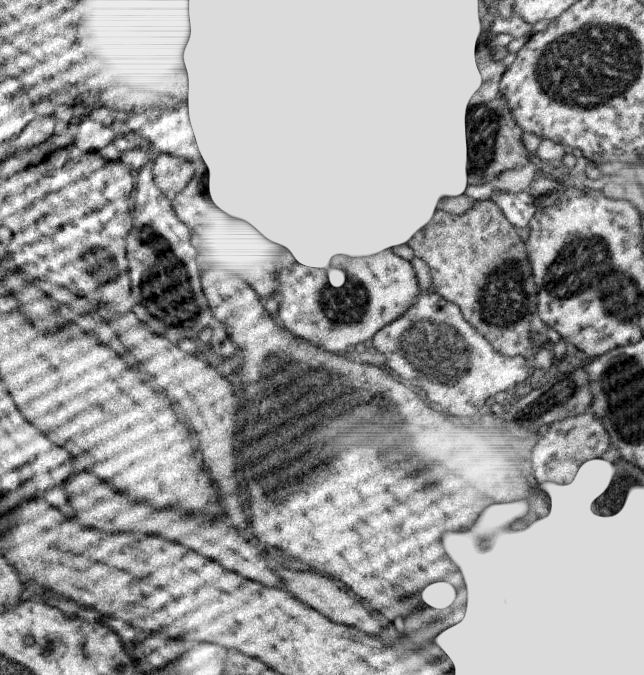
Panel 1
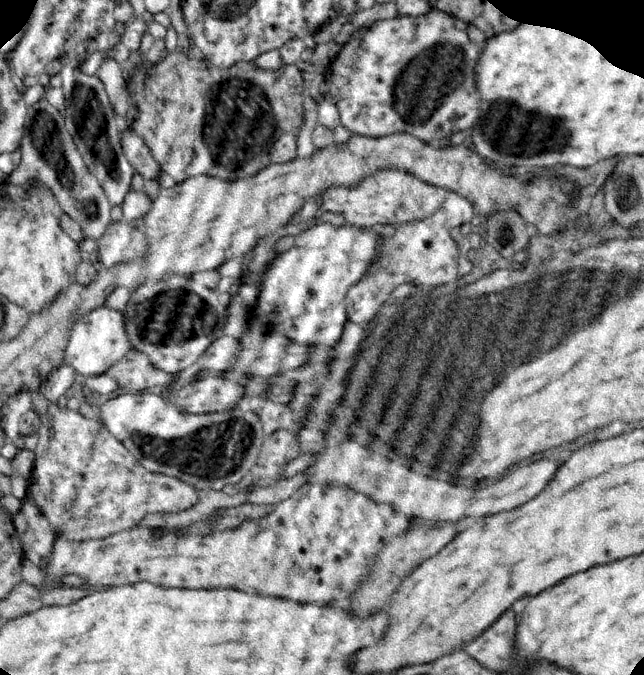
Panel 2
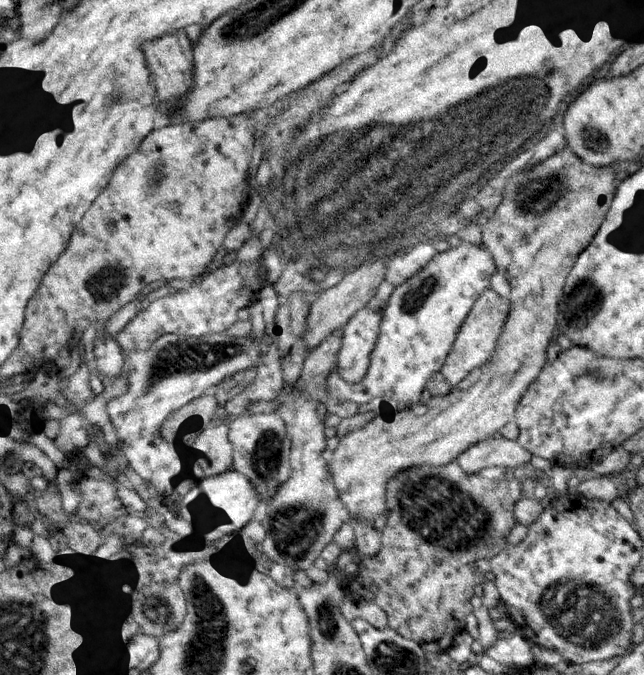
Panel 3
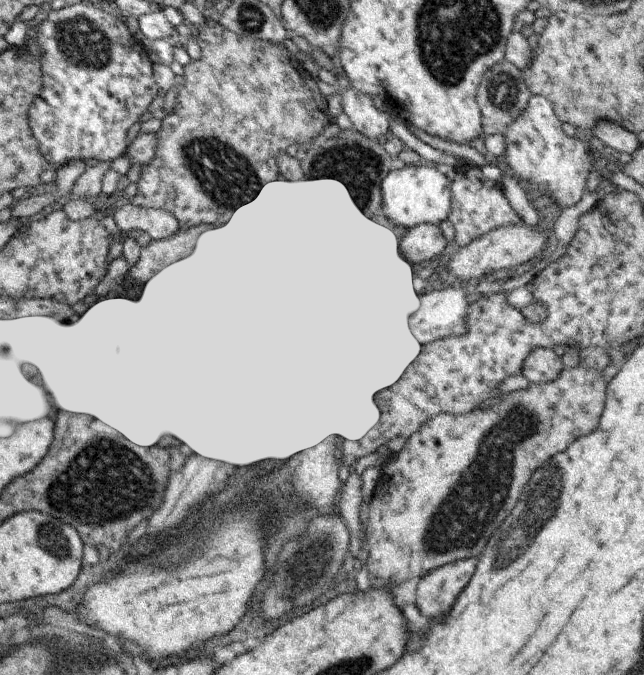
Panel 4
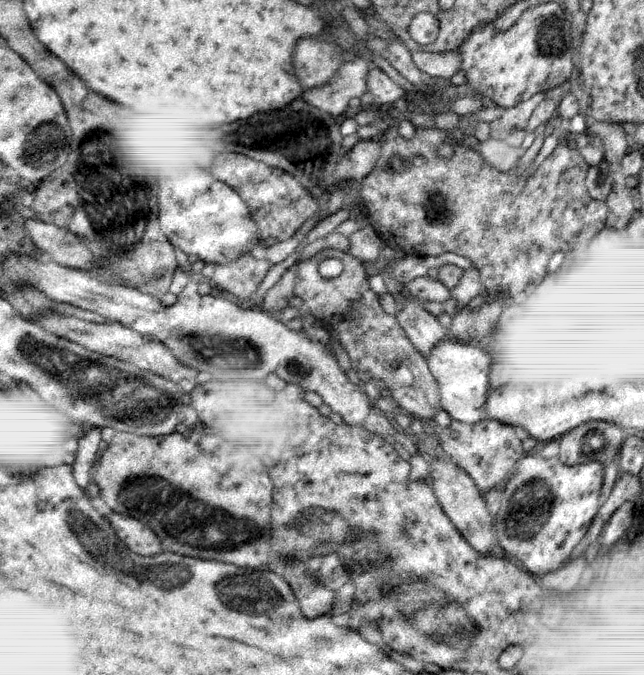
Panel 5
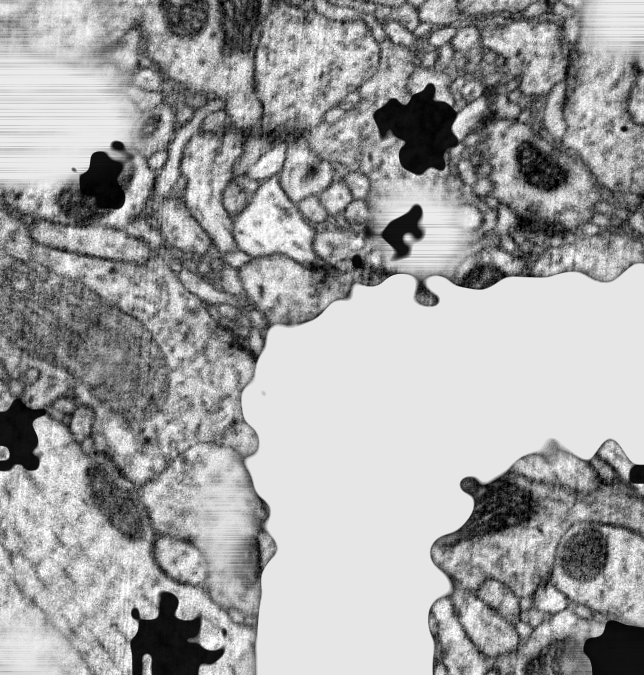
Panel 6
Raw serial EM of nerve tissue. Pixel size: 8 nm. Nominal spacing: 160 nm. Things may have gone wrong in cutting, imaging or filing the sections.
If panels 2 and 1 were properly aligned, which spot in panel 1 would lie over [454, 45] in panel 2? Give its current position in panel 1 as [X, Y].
[638, 285]

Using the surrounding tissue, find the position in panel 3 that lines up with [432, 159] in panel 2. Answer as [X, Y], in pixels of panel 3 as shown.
[531, 336]

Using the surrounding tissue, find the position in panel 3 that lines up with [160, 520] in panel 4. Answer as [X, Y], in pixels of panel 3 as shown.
[474, 149]

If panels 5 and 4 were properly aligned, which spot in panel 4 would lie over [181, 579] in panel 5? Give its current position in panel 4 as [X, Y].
[514, 540]

